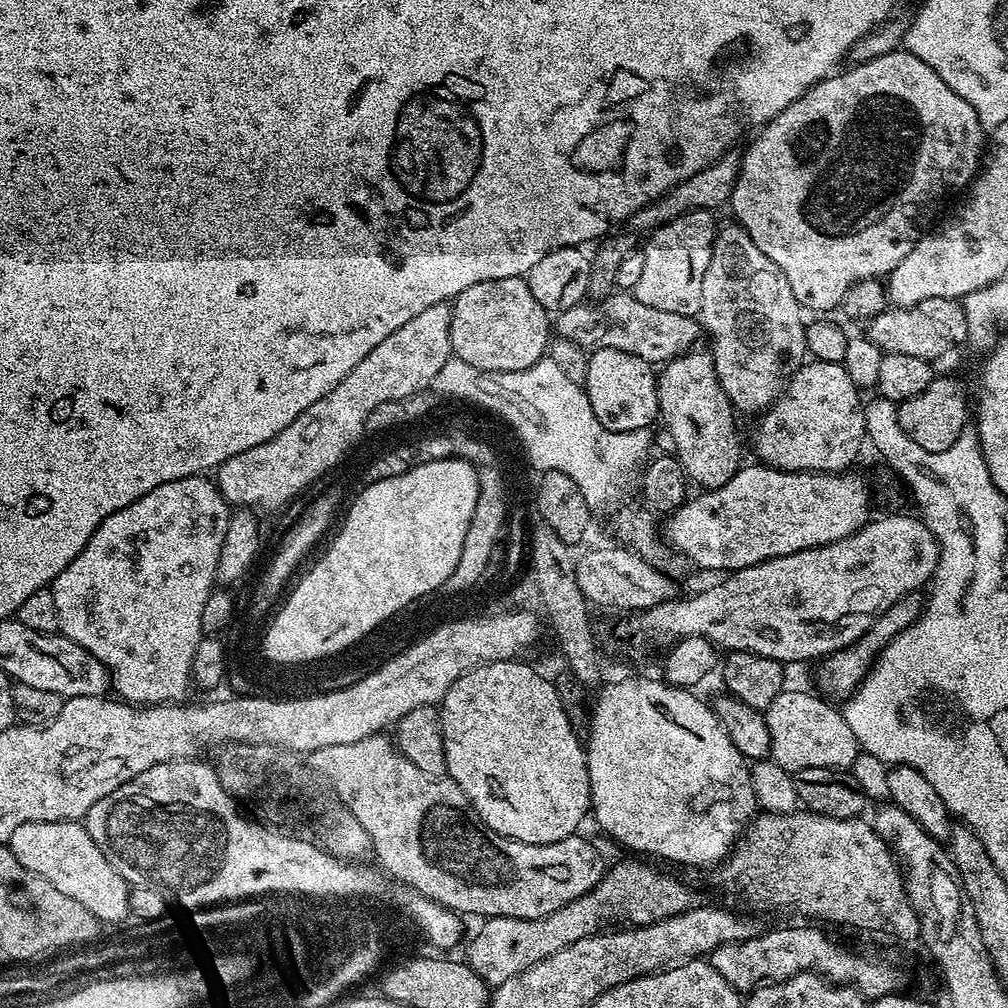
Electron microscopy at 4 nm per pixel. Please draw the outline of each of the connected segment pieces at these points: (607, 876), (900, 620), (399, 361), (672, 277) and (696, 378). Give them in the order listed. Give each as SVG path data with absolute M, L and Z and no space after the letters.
M643 859L620 860L616 865L609 867L600 877L600 883L591 892L582 894L582 898L572 900L566 906L554 910L537 920L530 918L510 918L509 916L490 916L483 921L484 924L476 932L476 937L468 944L466 963L472 967L474 974L489 984L495 986L522 974L530 966L550 958L550 954L558 954L566 946L574 942L582 942L582 938L597 935L613 926L631 926L641 928L654 922L662 922L668 916L677 916L680 912L687 912L693 907L692 892L680 880L643 864Z
M917 590L898 598L890 610L886 610L875 622L864 632L864 637L854 643L833 652L829 657L825 657L818 670L818 682L822 686L821 691L828 696L836 694L840 697L851 695L856 691L861 681L868 675L869 670L875 664L876 657L893 640L898 633L906 630L913 622L920 619L926 607L926 596L923 591Z
M442 303L422 310L422 314L398 326L398 330L394 330L390 338L378 342L378 346L374 346L374 350L370 350L370 354L366 354L366 358L362 358L362 362L358 362L358 366L354 366L354 370L350 370L350 374L346 374L346 378L342 378L342 382L330 390L330 394L314 402L314 406L302 410L302 414L298 414L298 418L294 418L286 430L274 434L274 438L258 446L250 446L250 450L242 450L242 454L234 454L234 458L226 458L226 462L222 462L214 472L216 489L223 494L229 505L244 510L272 512L275 508L290 503L303 488L310 487L319 476L326 475L359 442L360 435L365 435L366 418L372 410L384 402L402 400L416 391L431 389L434 374L438 374L449 356L453 355L451 321L451 307Z
M699 208L674 218L649 235L652 237L649 238L648 245L643 245L642 248L646 263L638 277L638 286L634 289L638 302L654 306L654 310L670 310L670 314L699 317L702 306L702 278L706 278L706 266L710 266L710 254L718 231L718 223L716 224L712 216L715 215L709 209Z
M693 350L682 356L676 356L659 369L656 389L658 390L659 419L668 427L668 436L672 439L674 455L681 464L681 470L687 479L697 484L697 489L711 490L726 486L730 478L742 467L740 460L740 440L736 437L736 420L732 403L718 382L716 367L711 351Z

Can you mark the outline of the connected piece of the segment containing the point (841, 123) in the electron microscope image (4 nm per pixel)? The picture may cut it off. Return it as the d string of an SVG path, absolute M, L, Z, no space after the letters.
M897 50L890 54L882 54L882 58L867 60L862 64L855 63L851 67L846 69L845 72L840 70L826 77L825 80L819 80L807 94L795 100L790 106L786 106L786 110L782 110L782 114L778 114L770 123L763 125L759 129L760 137L740 156L740 173L736 179L730 201L730 209L732 208L733 214L736 215L733 216L735 223L744 228L746 234L750 234L750 238L754 238L754 246L758 246L758 250L762 250L762 254L766 254L766 258L770 258L770 262L774 262L774 266L778 266L778 270L782 270L782 274L786 274L786 282L790 282L790 290L794 290L794 298L800 303L801 309L809 310L808 308L813 308L816 314L831 313L828 312L831 308L839 309L844 303L844 295L850 290L850 286L854 286L863 280L887 277L889 272L894 271L898 266L898 262L902 262L902 258L906 258L906 254L910 254L910 250L914 250L917 242L933 227L932 219L939 214L944 199L951 192L956 192L959 188L961 190L967 189L971 185L978 171L978 165L982 160L982 149L986 144L986 132L981 125L980 119L974 114L974 106L970 106L970 102L966 102L966 98L958 98L958 94L954 94L954 90L950 90L950 86L946 86L946 82L942 82L942 78L938 78L938 74L934 74L934 70L930 70L930 66L926 66L926 62L922 62L922 58L910 54L907 50Z

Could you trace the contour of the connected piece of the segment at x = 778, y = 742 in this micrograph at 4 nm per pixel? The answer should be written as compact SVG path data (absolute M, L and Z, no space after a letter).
M786 688L763 710L764 721L770 730L770 759L791 774L814 766L848 770L856 757L858 745L854 730L846 726L843 711L826 702L825 697L818 696Z

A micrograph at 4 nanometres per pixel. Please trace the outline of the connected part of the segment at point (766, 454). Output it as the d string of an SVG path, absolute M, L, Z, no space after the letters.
M809 359L800 365L800 369L788 377L776 403L767 409L759 417L760 425L752 432L752 448L756 451L755 459L761 464L767 464L769 468L781 468L783 472L830 472L839 474L849 471L853 467L852 463L860 456L860 447L866 444L866 433L864 431L864 414L865 405L860 404L861 389L856 387L855 382L850 378L850 374L846 374L843 364L835 364L834 362L822 362L821 360Z

